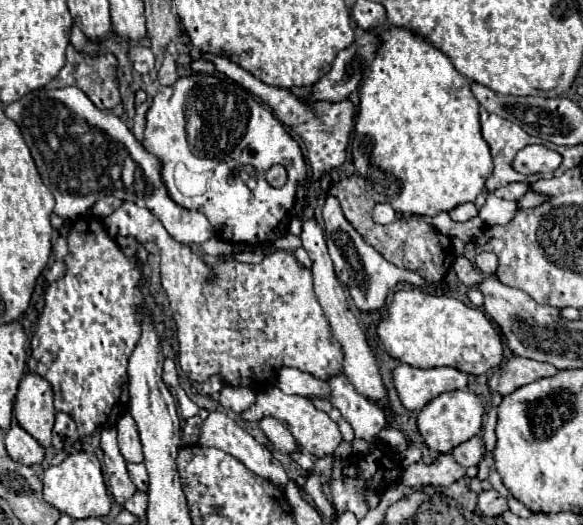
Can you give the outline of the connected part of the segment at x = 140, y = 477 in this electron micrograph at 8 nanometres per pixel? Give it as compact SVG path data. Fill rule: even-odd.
M127 463L127 471L131 473L131 481L135 483L135 487L141 489L141 491L145 491L147 485L149 485L145 465L143 463Z

